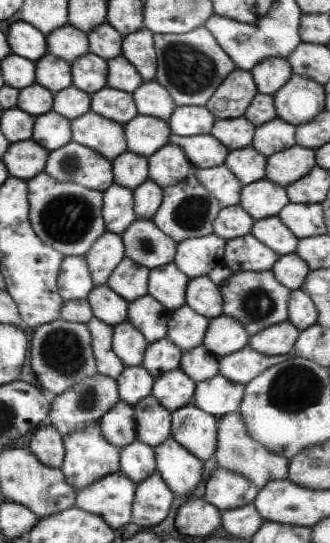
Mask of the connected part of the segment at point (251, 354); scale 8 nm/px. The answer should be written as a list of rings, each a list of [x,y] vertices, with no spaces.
[[[246,345],[238,351],[217,358],[218,374],[228,379],[229,382],[245,384],[261,371],[276,363],[283,362],[291,355],[292,353],[267,356],[256,353],[250,346]]]

